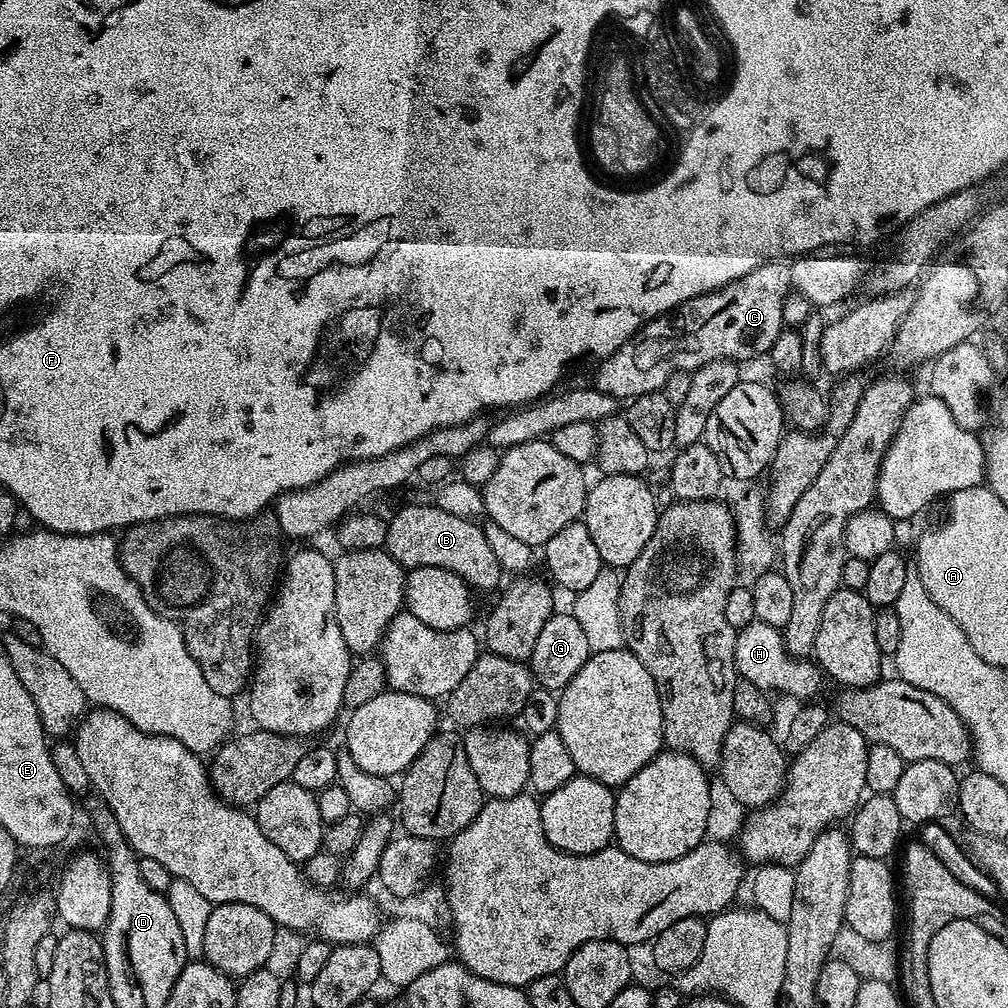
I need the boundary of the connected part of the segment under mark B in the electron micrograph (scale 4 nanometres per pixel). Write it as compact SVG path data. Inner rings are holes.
M431 503L408 504L388 520L384 548L405 570L438 566L461 576L473 589L501 587L502 569L475 519L458 518ZM429 504L429 505L428 505ZM500 584L500 585L499 585Z

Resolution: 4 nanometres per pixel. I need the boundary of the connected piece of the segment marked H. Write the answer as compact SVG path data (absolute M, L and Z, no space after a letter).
M758 619L752 620L747 626L737 631L734 654L737 675L767 692L780 692L804 702L815 699L822 682L824 683L823 673L811 659L798 659L789 654L784 645L781 629L766 626L766 622Z

